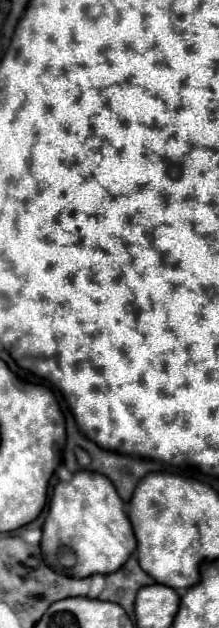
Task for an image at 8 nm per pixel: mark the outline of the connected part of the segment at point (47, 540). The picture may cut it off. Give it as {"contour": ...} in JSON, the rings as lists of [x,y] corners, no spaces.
{"contour":[[[79,470],[69,482],[59,482],[53,488],[41,538],[43,562],[51,570],[59,574],[63,572],[71,578],[111,574],[127,562],[133,550],[133,528],[123,510],[123,500],[107,476],[91,470]]]}

